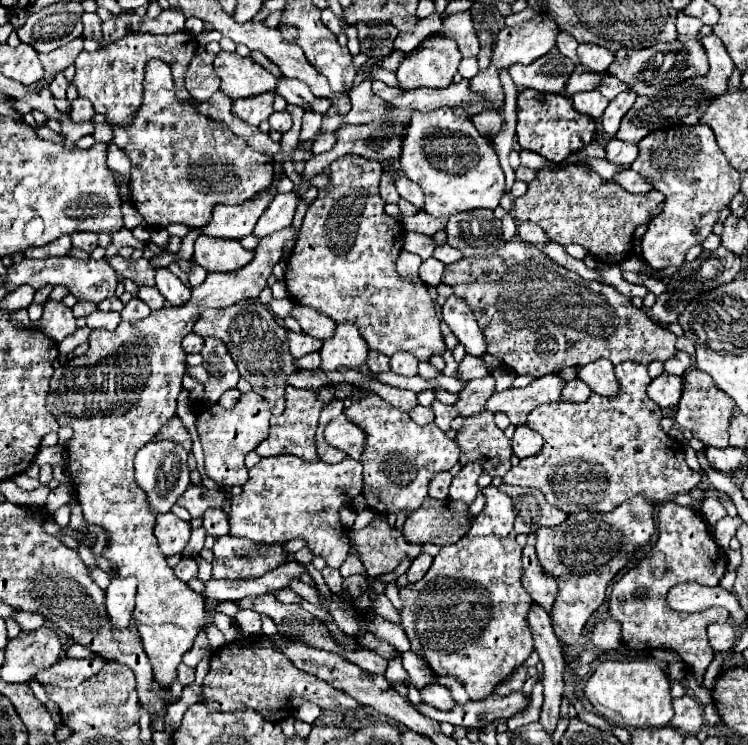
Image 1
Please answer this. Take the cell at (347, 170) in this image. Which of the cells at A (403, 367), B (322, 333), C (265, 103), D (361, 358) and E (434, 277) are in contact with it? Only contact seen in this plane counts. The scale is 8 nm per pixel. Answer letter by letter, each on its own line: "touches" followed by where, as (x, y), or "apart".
A: touches (408, 352)
B: touches (317, 311)
C: apart
D: touches (358, 332)
E: touches (425, 283)

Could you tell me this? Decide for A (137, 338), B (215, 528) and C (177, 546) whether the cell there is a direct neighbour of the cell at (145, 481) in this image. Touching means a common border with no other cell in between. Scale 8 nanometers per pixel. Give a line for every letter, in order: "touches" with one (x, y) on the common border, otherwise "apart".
A: touches (137, 484)
B: apart
C: touches (162, 513)

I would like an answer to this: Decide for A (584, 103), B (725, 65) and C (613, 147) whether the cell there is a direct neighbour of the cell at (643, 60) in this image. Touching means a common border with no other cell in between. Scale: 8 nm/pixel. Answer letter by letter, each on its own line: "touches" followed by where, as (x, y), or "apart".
A: apart
B: touches (706, 60)
C: apart

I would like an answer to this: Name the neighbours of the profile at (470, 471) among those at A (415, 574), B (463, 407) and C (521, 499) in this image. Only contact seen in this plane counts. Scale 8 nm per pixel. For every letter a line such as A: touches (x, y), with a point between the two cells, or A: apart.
A: apart
B: apart
C: apart

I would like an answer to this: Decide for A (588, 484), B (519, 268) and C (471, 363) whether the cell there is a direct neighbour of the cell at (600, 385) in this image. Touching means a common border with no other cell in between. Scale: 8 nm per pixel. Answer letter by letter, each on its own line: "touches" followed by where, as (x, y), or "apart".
A: touches (616, 382)
B: touches (598, 359)
C: apart

